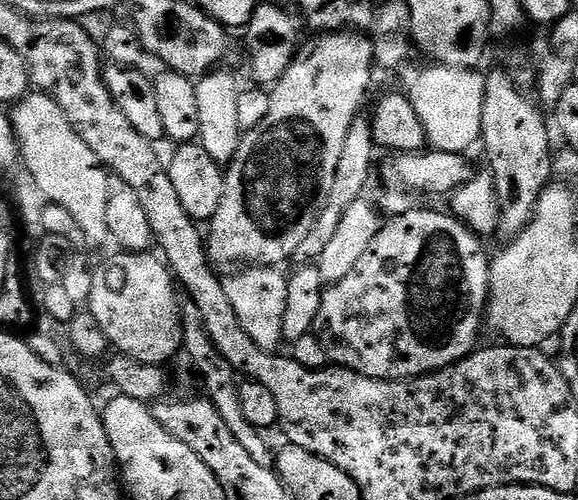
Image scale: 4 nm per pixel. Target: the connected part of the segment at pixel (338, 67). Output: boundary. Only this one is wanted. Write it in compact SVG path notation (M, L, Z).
M351 29L328 31L308 38L295 54L295 60L270 88L269 113L257 129L246 132L239 140L239 148L232 157L223 177L221 205L209 220L211 235L206 236L207 258L216 268L230 263L278 268L281 263L294 260L297 245L305 241L313 221L321 213L333 177L337 177L337 161L349 133L349 125L360 114L367 90L371 87L371 70L376 70L375 44Z

